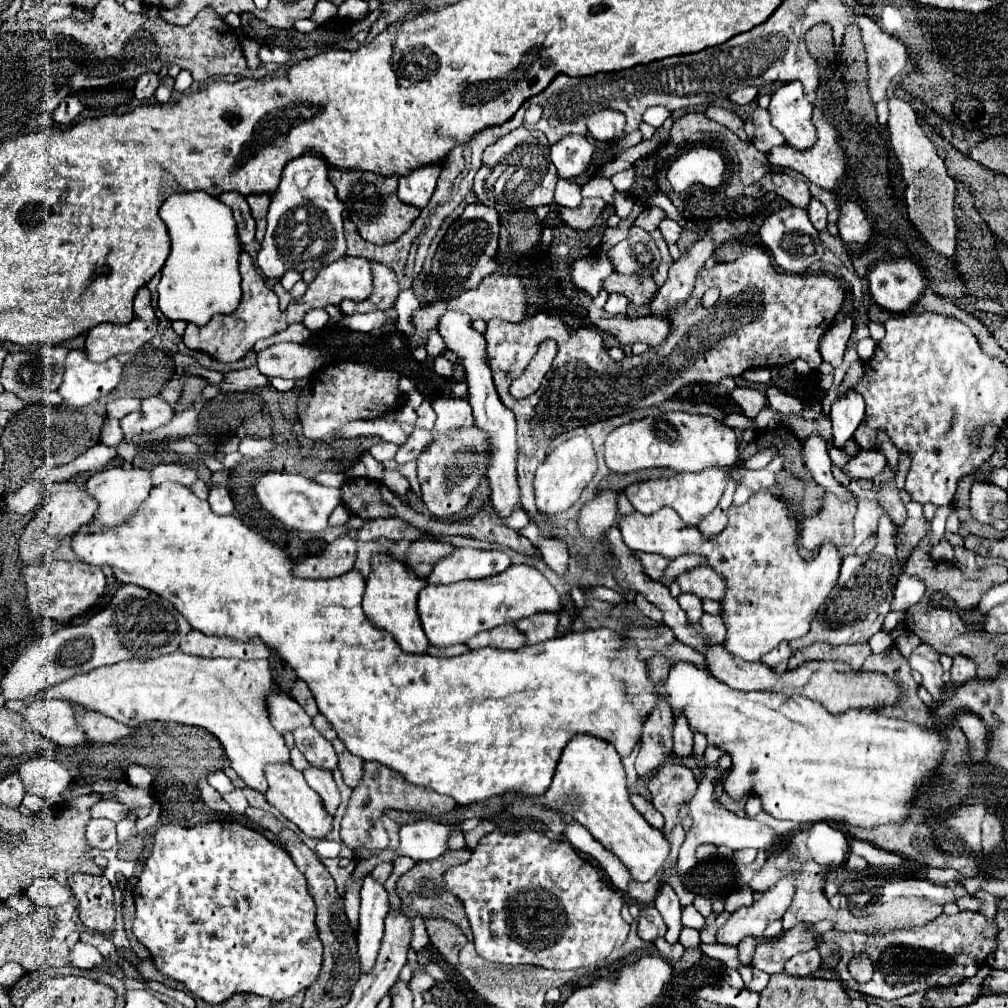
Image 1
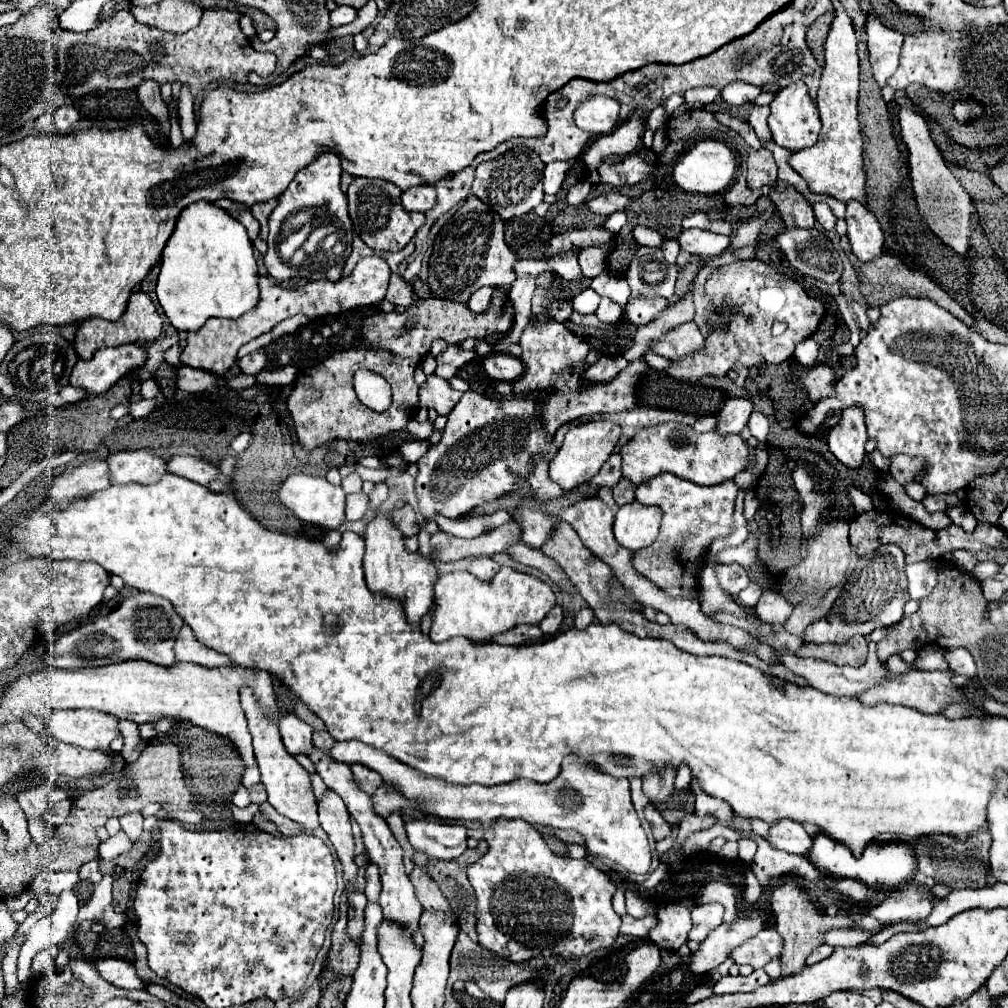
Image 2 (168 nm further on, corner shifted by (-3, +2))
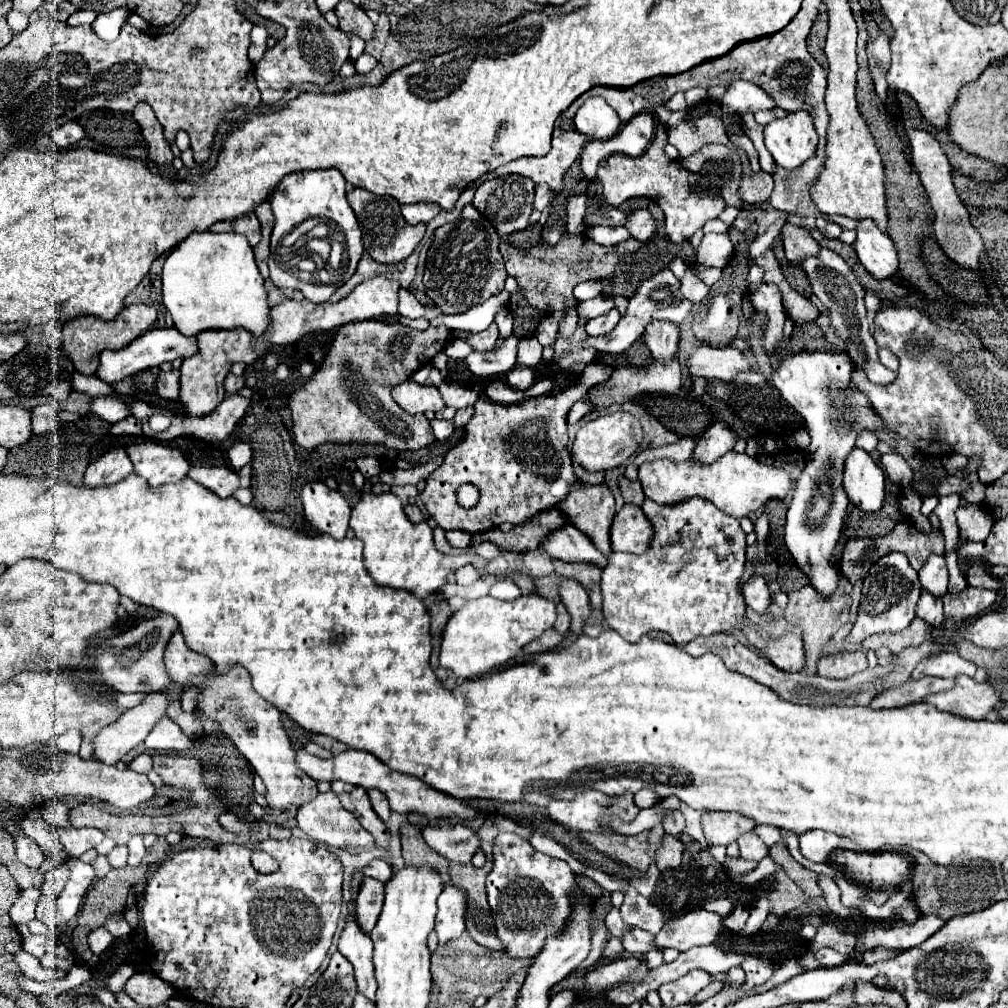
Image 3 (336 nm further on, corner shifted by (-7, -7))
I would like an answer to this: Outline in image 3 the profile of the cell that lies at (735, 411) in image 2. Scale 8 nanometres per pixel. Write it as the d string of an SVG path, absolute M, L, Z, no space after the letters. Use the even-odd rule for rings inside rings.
M725 423L711 425L697 441L693 457L699 461L717 461L721 455L731 451L739 435Z

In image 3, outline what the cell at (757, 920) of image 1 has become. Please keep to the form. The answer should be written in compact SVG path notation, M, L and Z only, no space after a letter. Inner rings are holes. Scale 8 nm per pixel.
M693 969L687 975L683 975L677 981L665 983L659 987L659 997L665 1007L675 1007L689 1003L701 989L705 989L711 983L711 975L703 969Z

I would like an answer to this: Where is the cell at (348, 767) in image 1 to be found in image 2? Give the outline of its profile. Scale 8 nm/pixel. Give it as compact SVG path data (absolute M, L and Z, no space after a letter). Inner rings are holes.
M353 764L351 770L353 770L355 782L359 784L359 788L365 790L369 796L379 788L379 784L383 784L383 780L381 780L381 776L377 772L373 772L369 768L363 768L361 764Z

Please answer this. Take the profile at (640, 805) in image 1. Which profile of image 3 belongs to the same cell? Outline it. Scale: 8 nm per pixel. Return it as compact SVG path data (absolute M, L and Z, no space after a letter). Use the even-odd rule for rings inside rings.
M663 835L657 851L655 851L655 863L661 871L673 869L681 865L681 853L683 853L683 843L671 835Z

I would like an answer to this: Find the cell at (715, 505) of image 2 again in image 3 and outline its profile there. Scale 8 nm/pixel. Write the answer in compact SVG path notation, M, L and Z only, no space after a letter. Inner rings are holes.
M693 497L675 505L661 505L653 499L645 499L641 505L643 513L655 529L651 547L643 555L613 553L607 567L603 569L601 591L603 591L603 617L611 629L621 633L627 641L637 641L641 635L659 629L667 631L675 645L681 647L691 639L703 635L739 629L745 621L745 601L741 595L739 581L745 565L745 533L739 521L719 511L711 501Z

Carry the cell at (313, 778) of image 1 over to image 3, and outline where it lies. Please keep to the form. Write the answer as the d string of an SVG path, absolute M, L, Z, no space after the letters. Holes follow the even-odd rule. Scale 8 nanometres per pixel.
M355 873L355 877L351 879L351 895L353 899L349 901L347 907L347 917L345 917L345 927L341 931L341 939L339 939L339 951L351 961L353 969L355 969L355 981L361 993L365 993L365 997L375 997L375 969L373 969L373 941L371 937L361 929L361 925L357 923L355 917L355 895L359 893L359 885L363 881L361 873Z

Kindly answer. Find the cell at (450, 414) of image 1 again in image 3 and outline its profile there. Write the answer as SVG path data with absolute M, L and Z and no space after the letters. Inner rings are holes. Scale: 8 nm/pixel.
M405 381L393 389L393 399L409 413L425 413L425 411L441 411L445 403L435 385L417 385L415 381Z

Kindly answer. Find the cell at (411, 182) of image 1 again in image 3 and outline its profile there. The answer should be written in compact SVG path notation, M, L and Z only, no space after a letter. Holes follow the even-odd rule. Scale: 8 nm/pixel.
M415 203L415 205L401 205L401 213L405 217L407 223L417 225L417 223L429 223L433 217L437 217L437 213L441 211L441 207L437 203Z

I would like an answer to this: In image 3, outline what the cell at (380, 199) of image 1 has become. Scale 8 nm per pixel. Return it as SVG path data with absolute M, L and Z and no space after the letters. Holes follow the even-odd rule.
M353 189L347 193L347 201L357 215L367 253L379 263L399 263L407 259L425 235L425 225L407 225L399 211L399 201L393 197L379 197L365 189Z

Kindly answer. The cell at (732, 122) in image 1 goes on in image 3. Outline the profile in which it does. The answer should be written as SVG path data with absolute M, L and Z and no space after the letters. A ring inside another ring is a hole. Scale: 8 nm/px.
M731 135L731 143L747 151L749 161L751 161L751 169L753 169L753 171L761 169L761 167L759 167L759 155L757 155L757 149L755 149L753 141L751 141L747 135Z

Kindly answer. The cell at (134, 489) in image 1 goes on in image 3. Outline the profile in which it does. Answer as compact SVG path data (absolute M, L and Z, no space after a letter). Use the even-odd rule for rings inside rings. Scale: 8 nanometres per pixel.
M139 443L127 447L127 455L135 467L135 473L151 487L161 487L167 483L181 481L187 475L189 463L179 453L179 449L161 443Z

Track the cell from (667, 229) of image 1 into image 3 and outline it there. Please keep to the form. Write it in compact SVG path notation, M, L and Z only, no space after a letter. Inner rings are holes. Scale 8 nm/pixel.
M709 233L701 239L695 259L701 265L723 269L731 261L731 251L733 251L733 247L731 247L731 239L727 233L723 233L723 235Z

